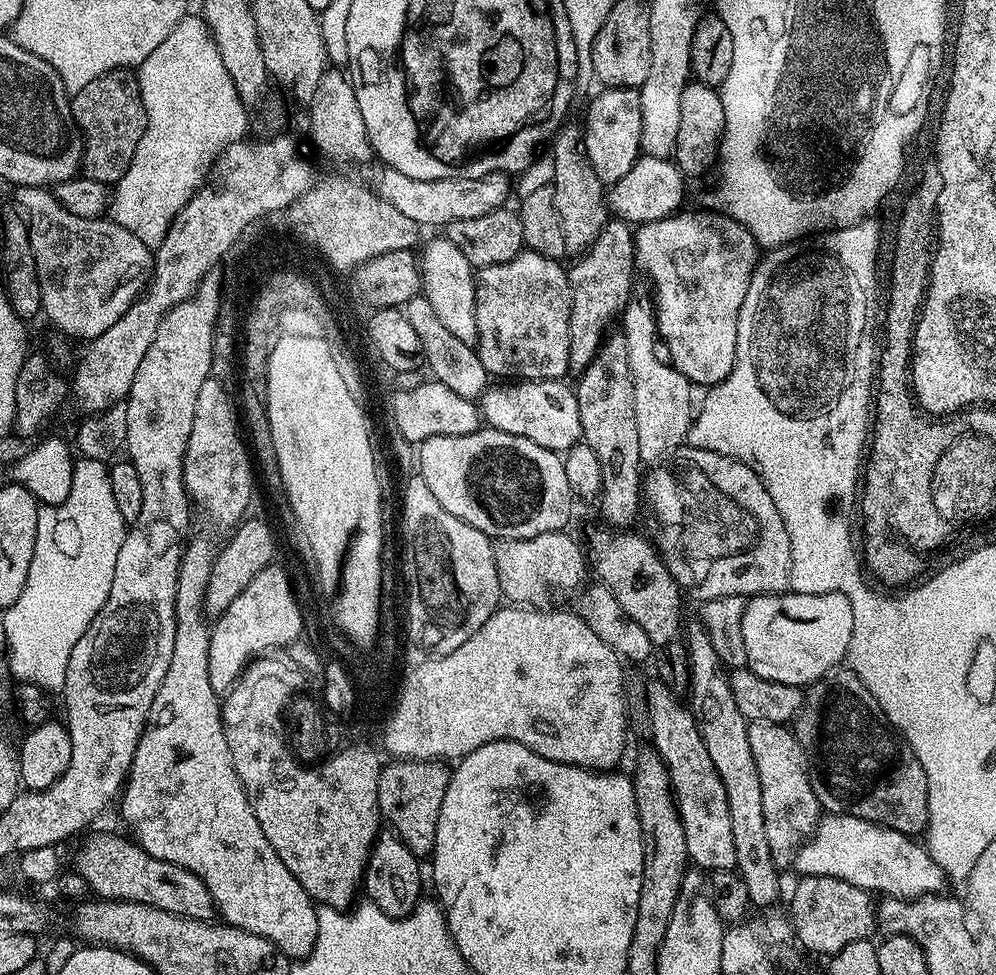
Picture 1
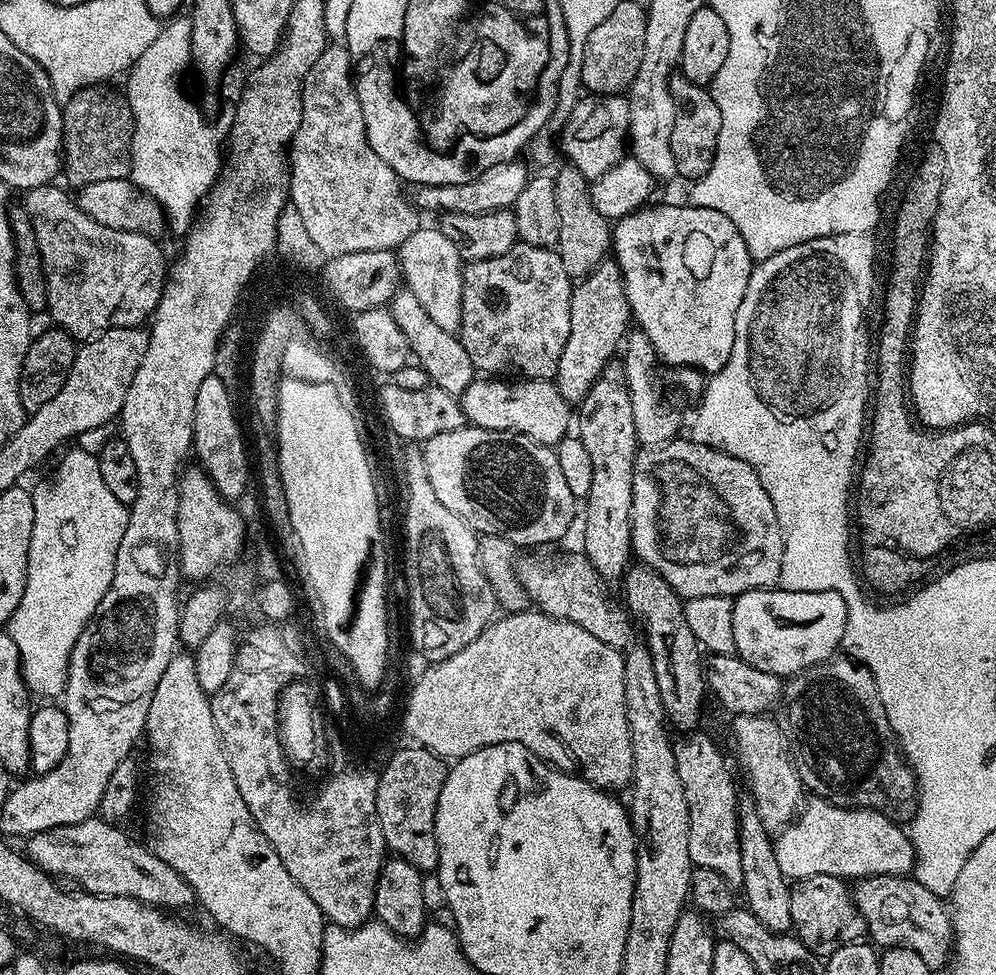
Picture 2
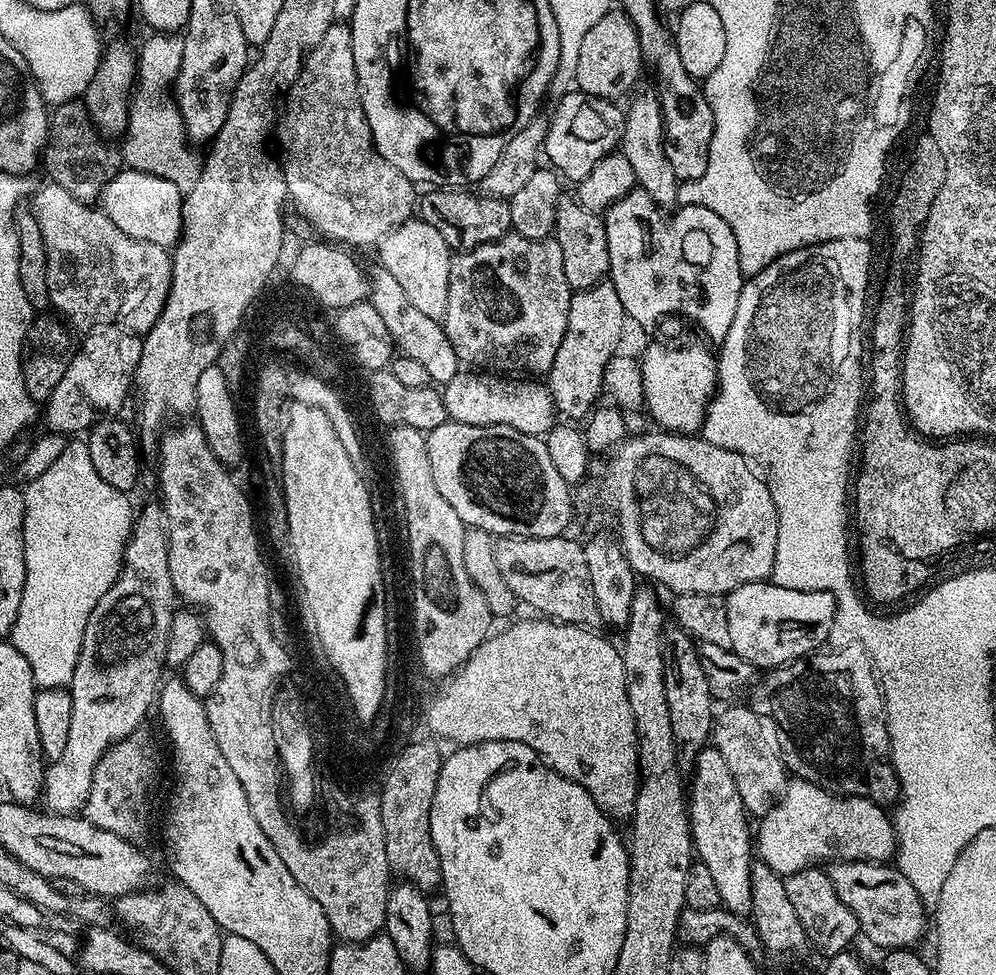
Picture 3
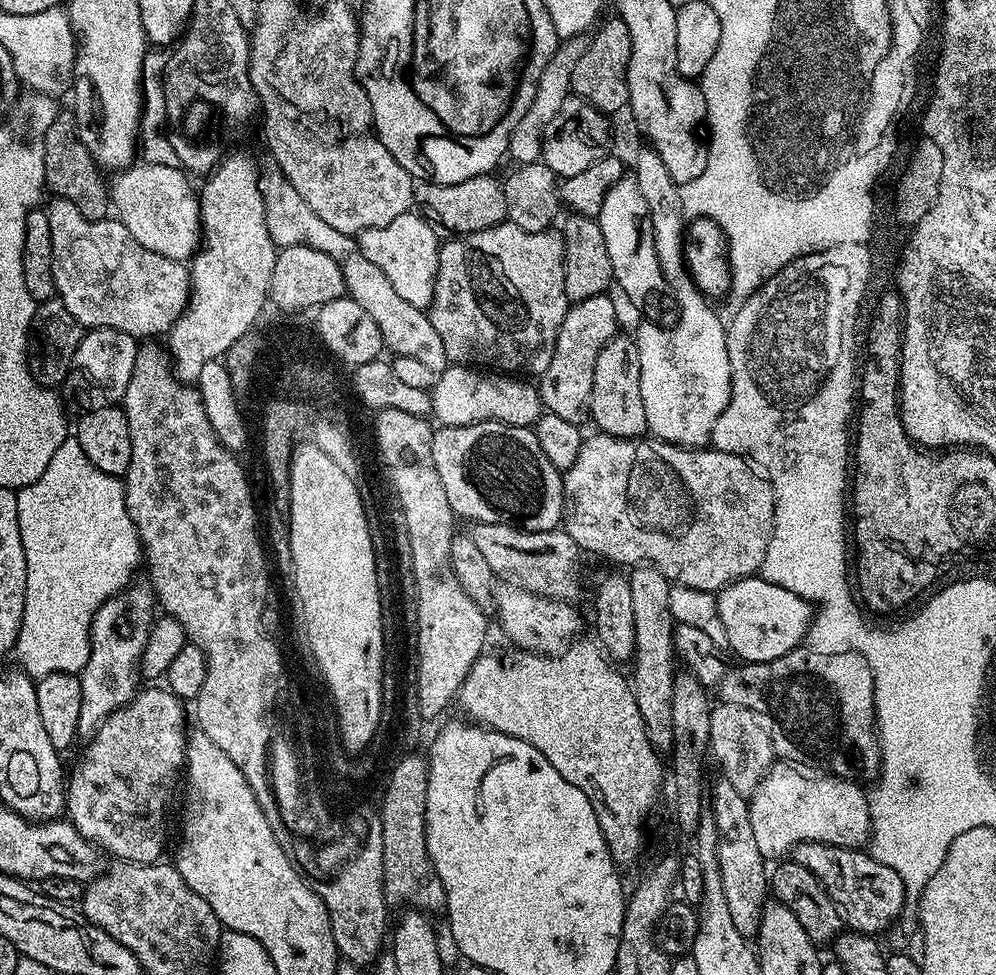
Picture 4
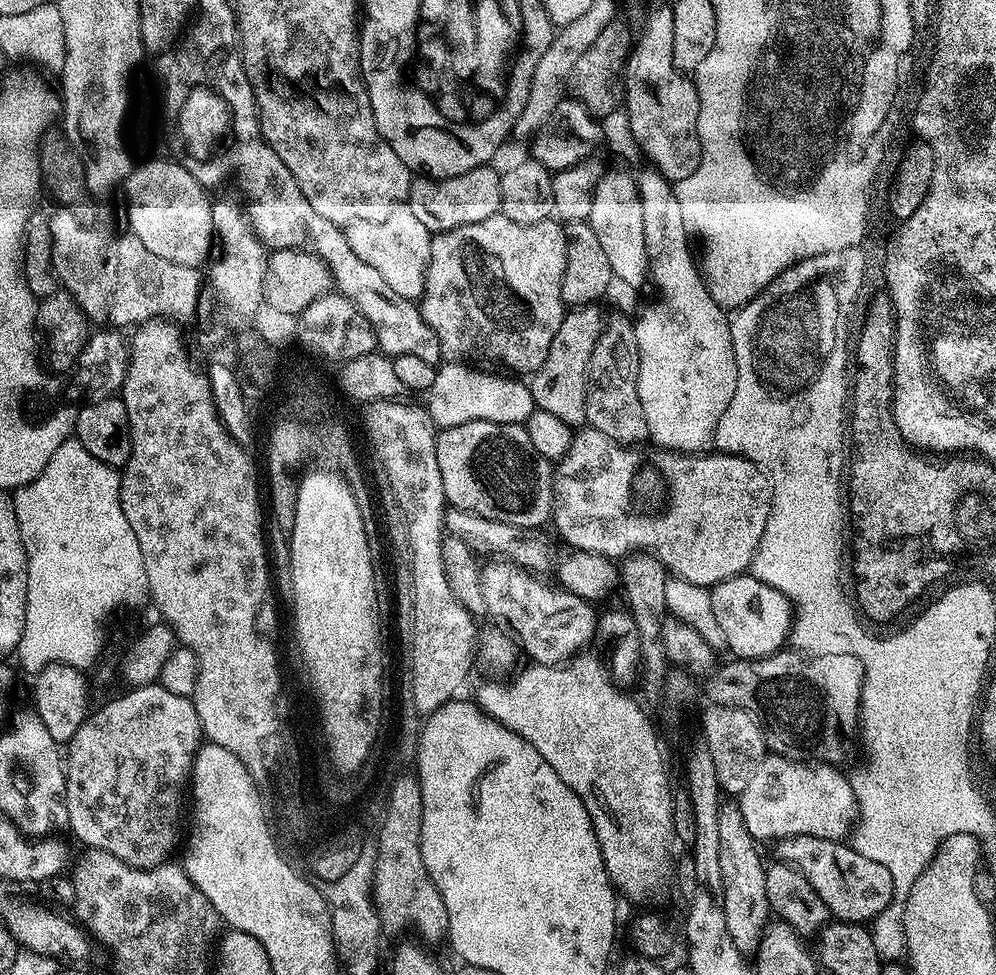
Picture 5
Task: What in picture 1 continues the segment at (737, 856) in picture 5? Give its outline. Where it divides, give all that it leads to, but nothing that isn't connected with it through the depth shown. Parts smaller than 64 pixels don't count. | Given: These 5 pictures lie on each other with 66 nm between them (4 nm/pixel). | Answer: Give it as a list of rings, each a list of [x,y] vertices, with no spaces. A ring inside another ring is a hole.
[[[654,682],[649,686],[644,700],[648,703],[648,732],[652,735],[651,747],[668,767],[672,792],[676,795],[678,814],[682,818],[682,830],[686,830],[688,859],[700,870],[735,869],[734,834],[730,827],[730,806],[726,803],[726,786],[722,786],[722,778],[718,778],[718,770],[714,770],[714,762],[710,762],[710,754],[706,754],[706,742],[702,742],[702,734],[698,730],[696,719],[681,701],[681,705],[676,701],[676,697],[677,693],[673,689],[664,683]]]

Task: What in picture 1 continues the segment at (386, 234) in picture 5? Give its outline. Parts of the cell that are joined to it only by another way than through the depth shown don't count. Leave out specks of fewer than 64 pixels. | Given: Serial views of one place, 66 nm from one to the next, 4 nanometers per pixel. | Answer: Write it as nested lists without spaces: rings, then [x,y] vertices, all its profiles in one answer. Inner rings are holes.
[[[441,238],[432,240],[424,248],[424,256],[419,257],[420,275],[422,277],[422,295],[434,306],[434,312],[446,325],[446,330],[454,334],[454,338],[462,338],[462,342],[470,345],[477,343],[480,331],[476,325],[476,272],[472,264],[454,246],[451,240]]]

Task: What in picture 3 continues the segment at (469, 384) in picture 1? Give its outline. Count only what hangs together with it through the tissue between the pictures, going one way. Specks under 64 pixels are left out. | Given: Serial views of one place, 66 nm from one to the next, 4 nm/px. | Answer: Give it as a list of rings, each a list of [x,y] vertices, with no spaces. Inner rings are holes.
[[[379,266],[373,268],[374,270],[371,269],[370,272],[370,302],[374,310],[378,310],[380,317],[386,321],[386,330],[390,330],[393,345],[403,355],[426,366],[433,385],[449,384],[461,371],[462,365],[458,354],[454,352],[450,338],[446,338],[443,323],[429,318],[427,314],[422,314],[422,310],[417,310],[414,302],[406,298],[402,286],[398,286],[398,281],[394,278],[394,274],[390,274],[390,270]]]

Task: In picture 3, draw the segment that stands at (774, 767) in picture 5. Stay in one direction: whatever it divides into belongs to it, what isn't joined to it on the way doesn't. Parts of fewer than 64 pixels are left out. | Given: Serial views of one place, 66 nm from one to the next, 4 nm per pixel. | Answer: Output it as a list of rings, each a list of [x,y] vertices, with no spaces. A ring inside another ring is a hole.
[[[792,778],[785,783],[784,791],[780,793],[776,803],[773,804],[763,816],[759,817],[758,824],[760,824],[760,829],[757,827],[754,832],[754,848],[758,853],[759,859],[764,860],[766,862],[766,866],[770,866],[770,870],[774,870],[782,877],[794,874],[803,868],[810,868],[819,865],[821,862],[835,862],[838,860],[870,860],[873,862],[888,862],[896,855],[896,832],[889,813],[887,816],[884,812],[887,811],[885,811],[881,805],[875,804],[872,800],[858,798],[857,796],[838,796],[828,792],[825,788],[819,788],[817,784],[810,782],[809,780]]]

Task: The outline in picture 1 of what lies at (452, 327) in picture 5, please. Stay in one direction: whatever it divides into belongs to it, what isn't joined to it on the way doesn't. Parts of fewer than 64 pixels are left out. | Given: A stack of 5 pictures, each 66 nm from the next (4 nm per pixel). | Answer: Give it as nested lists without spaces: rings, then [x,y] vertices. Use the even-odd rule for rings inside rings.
[[[522,250],[510,262],[476,272],[478,351],[489,377],[521,381],[559,380],[569,375],[572,291],[562,265],[560,260]]]

